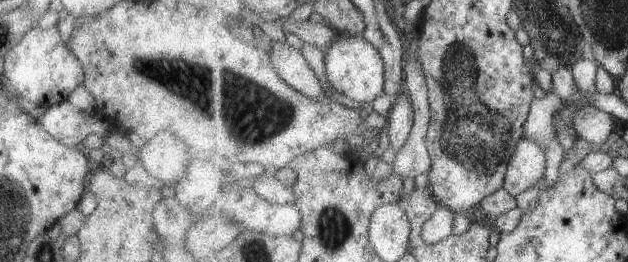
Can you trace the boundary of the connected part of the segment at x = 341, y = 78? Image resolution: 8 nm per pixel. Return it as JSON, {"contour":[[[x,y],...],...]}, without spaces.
{"contour":[[[341,35],[326,60],[327,77],[334,88],[353,100],[372,103],[386,93],[386,62],[379,49],[364,36]]]}

